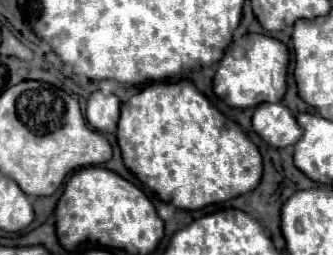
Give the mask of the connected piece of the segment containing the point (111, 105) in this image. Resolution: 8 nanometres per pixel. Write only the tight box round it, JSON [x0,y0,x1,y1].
[85,91,121,133]

